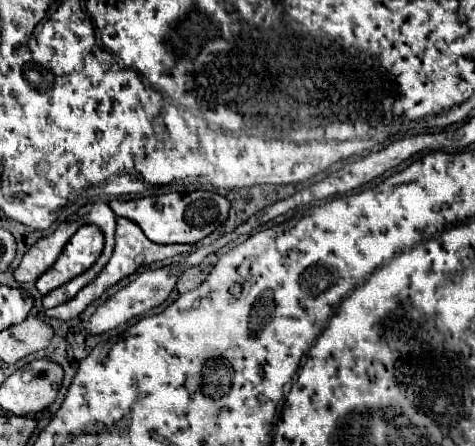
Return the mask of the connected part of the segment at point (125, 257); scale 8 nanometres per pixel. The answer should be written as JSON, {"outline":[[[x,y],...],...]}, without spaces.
{"outline":[[[117,217],[115,249],[113,249],[113,255],[111,255],[109,263],[105,265],[105,269],[103,269],[89,285],[85,285],[73,299],[69,299],[69,301],[65,301],[65,303],[53,307],[53,309],[45,309],[45,315],[47,315],[47,317],[55,317],[55,319],[73,319],[73,317],[77,317],[91,301],[95,301],[97,297],[101,297],[101,293],[103,293],[107,287],[115,285],[119,279],[127,277],[127,275],[135,273],[141,265],[149,265],[149,263],[155,263],[155,261],[171,259],[171,257],[181,255],[181,253],[187,253],[187,251],[191,251],[191,245],[157,245],[157,243],[153,243],[153,241],[149,241],[149,239],[145,237],[145,233],[141,231],[139,225],[135,225],[133,221],[129,221],[129,219],[125,219],[125,217]]]}

